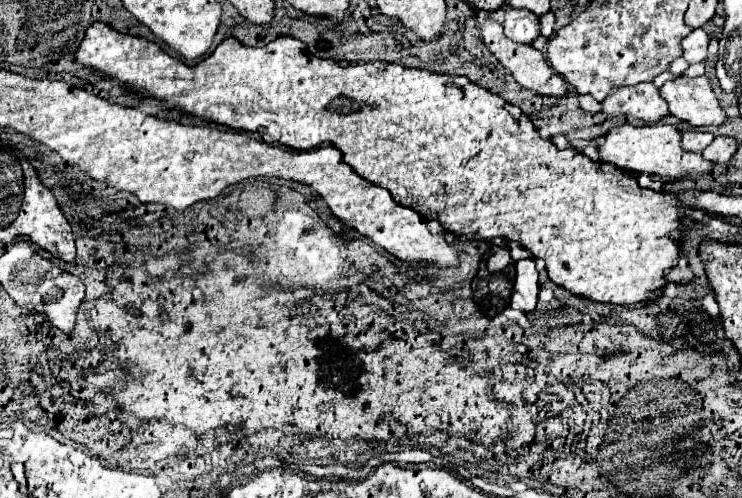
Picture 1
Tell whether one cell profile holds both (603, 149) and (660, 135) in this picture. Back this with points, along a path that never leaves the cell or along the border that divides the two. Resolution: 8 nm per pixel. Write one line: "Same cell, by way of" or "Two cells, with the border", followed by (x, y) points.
Same cell, by way of (631, 148)

